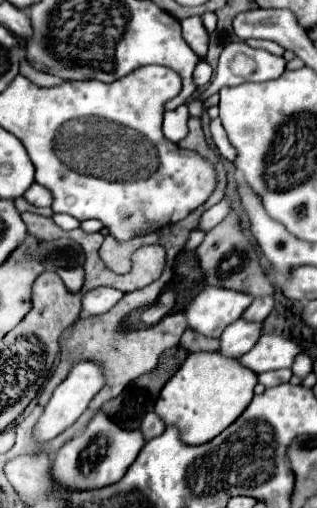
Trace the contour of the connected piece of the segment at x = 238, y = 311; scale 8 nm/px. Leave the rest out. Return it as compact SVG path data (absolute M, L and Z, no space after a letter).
M205 286L185 310L189 328L205 336L219 336L251 306L253 300L255 298L247 292Z

